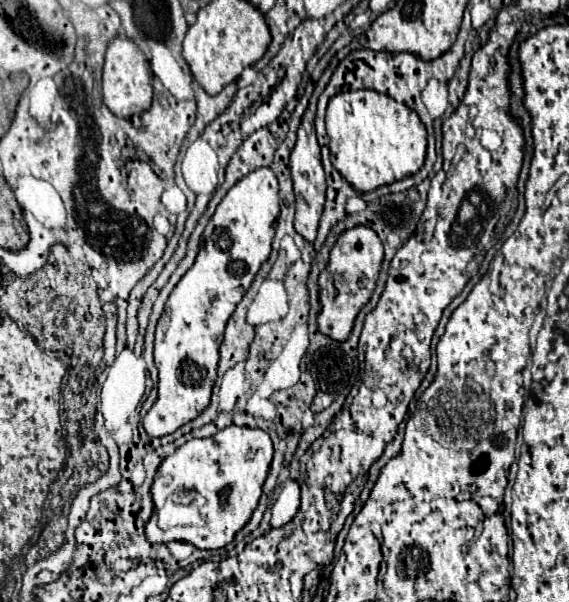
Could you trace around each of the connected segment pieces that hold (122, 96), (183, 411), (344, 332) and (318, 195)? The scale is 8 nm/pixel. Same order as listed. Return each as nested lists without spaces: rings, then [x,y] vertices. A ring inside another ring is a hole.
[[[116,36],[106,50],[104,74],[102,74],[102,96],[104,104],[110,108],[114,116],[132,118],[134,114],[142,114],[152,104],[152,70],[144,56],[144,52],[126,36]]]
[[[258,168],[238,180],[218,204],[204,230],[204,242],[194,266],[176,284],[164,308],[166,316],[156,326],[154,360],[160,380],[158,400],[142,420],[148,436],[172,434],[208,408],[226,322],[270,256],[278,214],[278,180],[270,168]]]
[[[356,226],[352,230],[346,230],[340,236],[338,244],[330,252],[328,266],[322,270],[322,274],[318,278],[318,282],[320,282],[320,302],[322,302],[322,312],[318,316],[318,328],[320,328],[322,334],[326,334],[326,336],[330,336],[332,340],[338,340],[338,342],[348,340],[358,312],[372,298],[382,262],[384,262],[382,242],[372,228]]]
[[[310,104],[306,108],[304,116],[302,116],[302,122],[300,122],[300,128],[298,128],[298,140],[296,140],[296,146],[290,154],[290,170],[292,170],[294,194],[296,194],[294,228],[308,242],[312,242],[316,238],[318,222],[320,222],[324,202],[326,202],[326,176],[324,176],[324,170],[322,170],[320,146],[316,142],[316,132],[314,132],[314,114],[316,114],[316,108],[314,108],[314,104]]]

